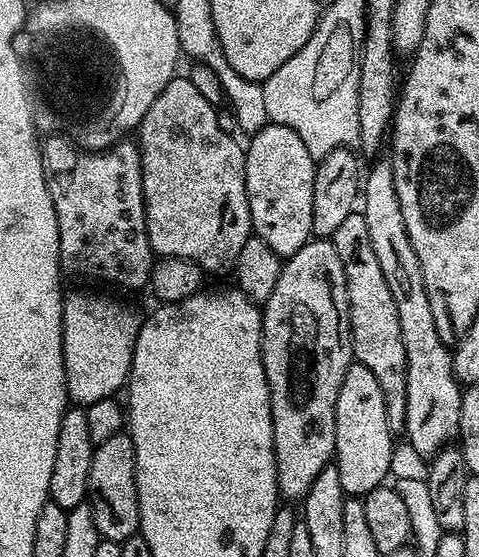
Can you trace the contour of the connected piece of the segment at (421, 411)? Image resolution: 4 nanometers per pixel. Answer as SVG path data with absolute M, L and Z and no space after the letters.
M380 157L373 163L376 164L369 171L367 168L362 179L362 214L366 217L366 229L370 229L370 245L374 245L378 265L382 265L382 277L386 277L386 285L398 309L398 326L402 329L402 345L406 349L406 417L403 432L408 435L409 445L418 454L431 457L443 451L460 434L462 387L452 368L449 344L438 337L438 328L434 325L422 265L418 261L418 253L414 253L414 245L410 245L406 223L402 221L402 207L398 205L398 195L394 189L392 160Z

